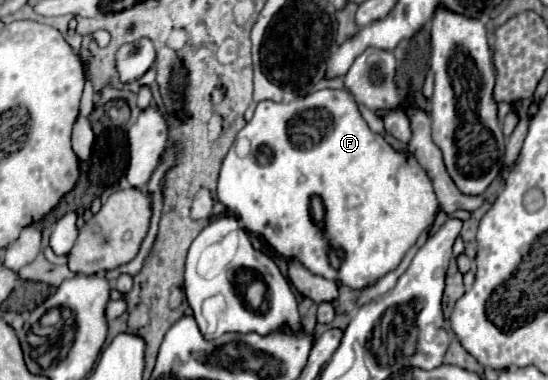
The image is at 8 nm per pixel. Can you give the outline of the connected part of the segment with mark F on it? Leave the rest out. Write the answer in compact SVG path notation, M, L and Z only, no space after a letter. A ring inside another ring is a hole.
M330 88L312 92L304 98L296 98L288 104L278 104L278 102L270 102L270 100L260 102L256 106L252 120L238 132L230 152L226 154L226 158L222 162L220 180L218 180L218 200L228 208L228 212L232 212L240 220L240 224L248 232L264 236L268 240L268 244L280 256L296 258L310 272L330 278L330 280L340 280L344 286L350 286L354 290L362 290L366 286L372 286L384 274L388 274L392 268L396 268L396 264L400 264L400 260L404 258L408 248L416 244L418 236L434 222L434 218L438 214L438 200L436 200L436 194L432 188L432 180L428 180L428 174L424 172L424 168L420 168L420 164L416 164L416 158L410 153L396 152L394 148L390 148L380 134L376 134L368 128L368 124L360 116L360 110L358 110L354 98L346 90L330 90ZM314 196L320 198L320 202L324 206L324 220L322 222L314 222L314 218L310 214L310 202Z

